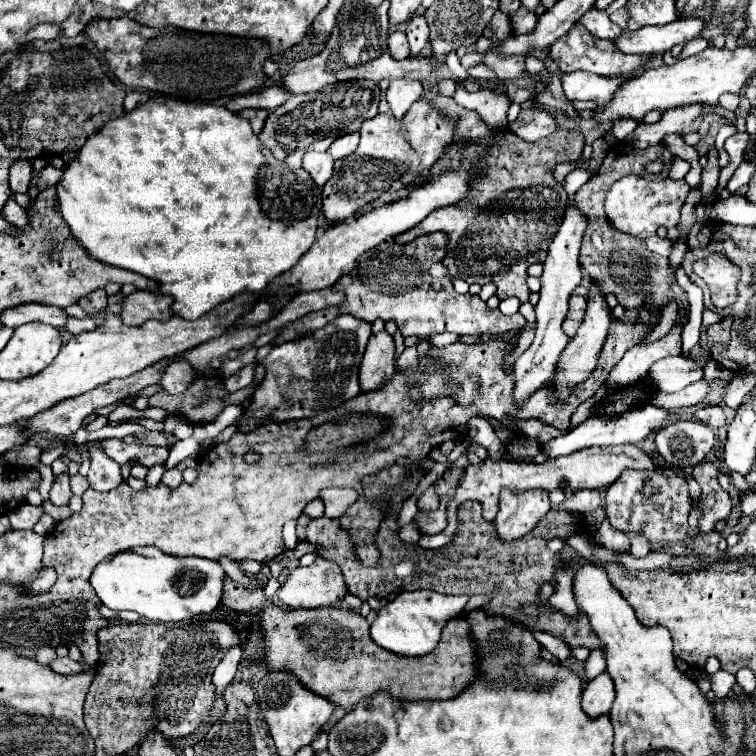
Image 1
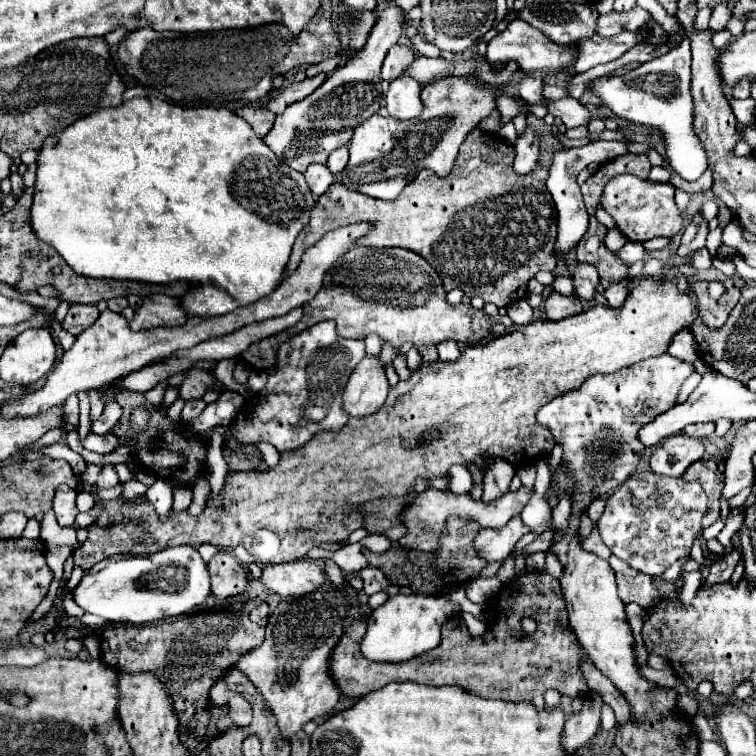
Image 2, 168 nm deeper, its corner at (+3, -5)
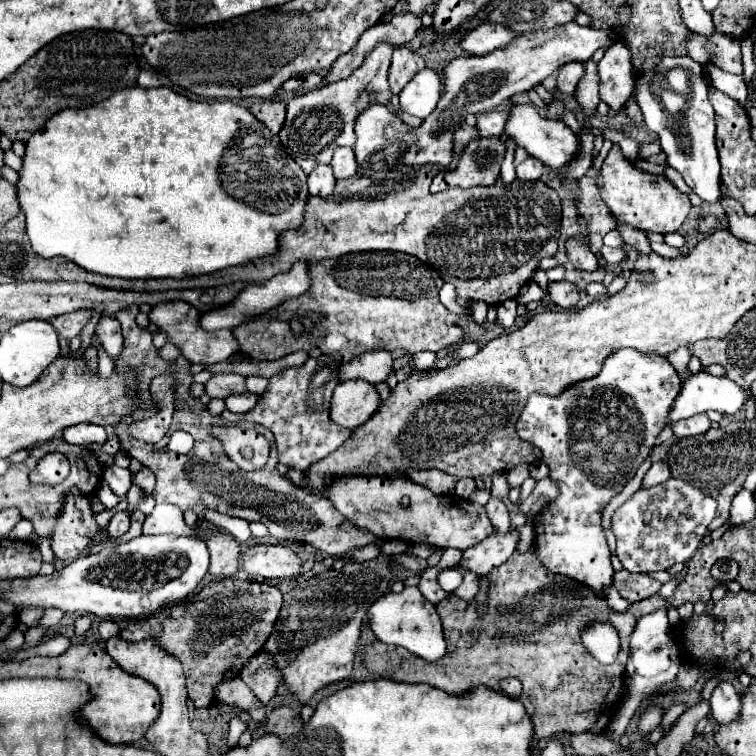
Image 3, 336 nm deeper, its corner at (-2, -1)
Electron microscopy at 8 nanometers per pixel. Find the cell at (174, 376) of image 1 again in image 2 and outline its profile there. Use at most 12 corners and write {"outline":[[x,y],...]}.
{"outline":[[191,369],[179,397],[199,399],[217,387],[213,371]]}

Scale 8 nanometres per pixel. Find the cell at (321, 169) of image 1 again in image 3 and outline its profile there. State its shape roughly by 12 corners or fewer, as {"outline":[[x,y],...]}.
{"outline":[[316,165],[308,175],[308,191],[316,197],[334,193],[330,165]]}

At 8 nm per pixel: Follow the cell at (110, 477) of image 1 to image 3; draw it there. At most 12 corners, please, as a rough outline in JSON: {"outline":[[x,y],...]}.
{"outline":[[106,467],[102,477],[114,491],[124,497],[132,485],[128,469]]}

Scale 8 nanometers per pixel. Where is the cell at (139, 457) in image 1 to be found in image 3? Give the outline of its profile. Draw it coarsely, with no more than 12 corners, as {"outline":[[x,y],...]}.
{"outline":[[78,423],[64,431],[64,439],[92,449],[108,441],[100,425]]}

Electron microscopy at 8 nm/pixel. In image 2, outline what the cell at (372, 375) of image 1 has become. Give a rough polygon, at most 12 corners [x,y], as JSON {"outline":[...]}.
{"outline":[[377,357],[351,373],[343,409],[367,417],[387,399],[389,383]]}

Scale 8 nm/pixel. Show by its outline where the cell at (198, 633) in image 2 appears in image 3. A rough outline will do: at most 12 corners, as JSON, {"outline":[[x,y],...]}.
{"outline":[[222,579],[130,623],[184,665],[194,707],[238,677],[280,607],[274,585]]}

